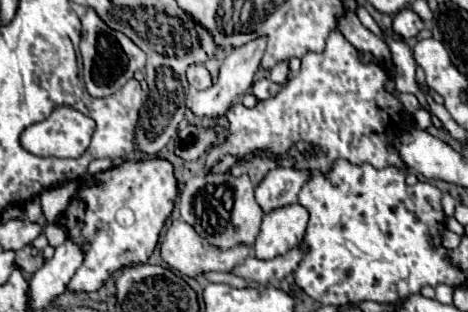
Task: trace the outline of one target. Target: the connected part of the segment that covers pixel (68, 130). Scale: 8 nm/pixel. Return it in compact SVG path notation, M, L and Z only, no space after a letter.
M61 105L61 107L55 107L45 121L27 127L21 133L21 145L29 153L39 155L39 157L71 157L71 159L77 159L87 151L93 133L95 133L95 121L91 117L83 115L81 111L77 111L69 105Z

